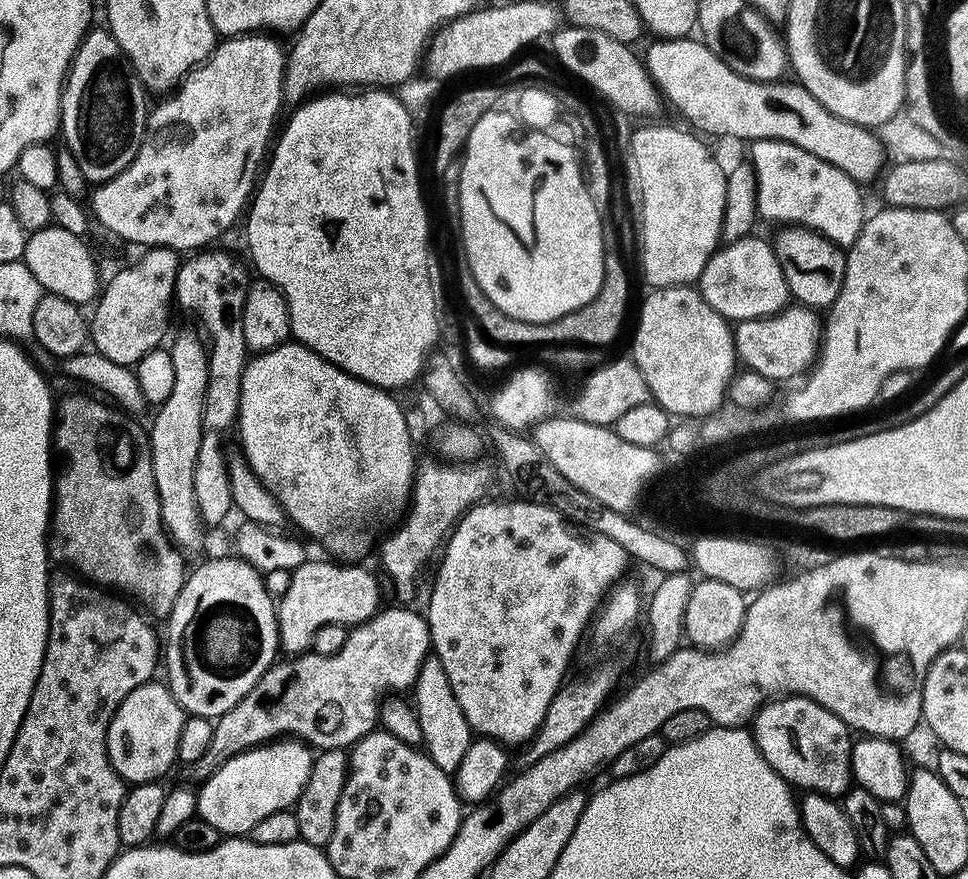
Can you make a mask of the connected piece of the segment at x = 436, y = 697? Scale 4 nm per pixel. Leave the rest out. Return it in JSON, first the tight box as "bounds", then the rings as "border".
{"bounds":[414,658,474,774],"border":[[[429,658],[422,666],[414,687],[415,694],[414,707],[421,722],[423,751],[428,753],[438,770],[454,774],[470,750],[474,733],[470,722],[466,722],[466,714],[462,714],[462,706],[458,706],[458,698],[454,698],[454,686],[450,686],[450,678],[446,678],[446,666],[442,666],[440,660]]]}

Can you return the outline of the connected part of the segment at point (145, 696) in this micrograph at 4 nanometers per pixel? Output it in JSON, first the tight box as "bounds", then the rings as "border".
{"bounds":[108,682,186,785],"border":[[[153,682],[134,690],[126,702],[114,714],[114,722],[108,731],[108,753],[114,770],[122,777],[125,785],[160,784],[180,759],[179,743],[186,713],[175,700],[167,683]]]}

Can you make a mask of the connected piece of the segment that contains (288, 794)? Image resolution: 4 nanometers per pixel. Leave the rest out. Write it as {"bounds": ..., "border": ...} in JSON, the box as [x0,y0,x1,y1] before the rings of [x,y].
{"bounds":[199,738,313,837],"border":[[[284,738],[242,753],[199,789],[199,819],[210,822],[221,837],[247,837],[270,814],[295,809],[310,782],[313,763],[313,749],[295,738]]]}

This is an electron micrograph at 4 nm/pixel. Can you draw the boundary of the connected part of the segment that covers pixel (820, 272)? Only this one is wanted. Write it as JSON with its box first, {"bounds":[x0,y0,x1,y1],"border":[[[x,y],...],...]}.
{"bounds":[774,226,847,312],"border":[[[790,226],[781,232],[777,240],[774,240],[774,247],[783,273],[786,274],[791,297],[799,305],[816,312],[831,309],[845,286],[847,253],[808,228]]]}

